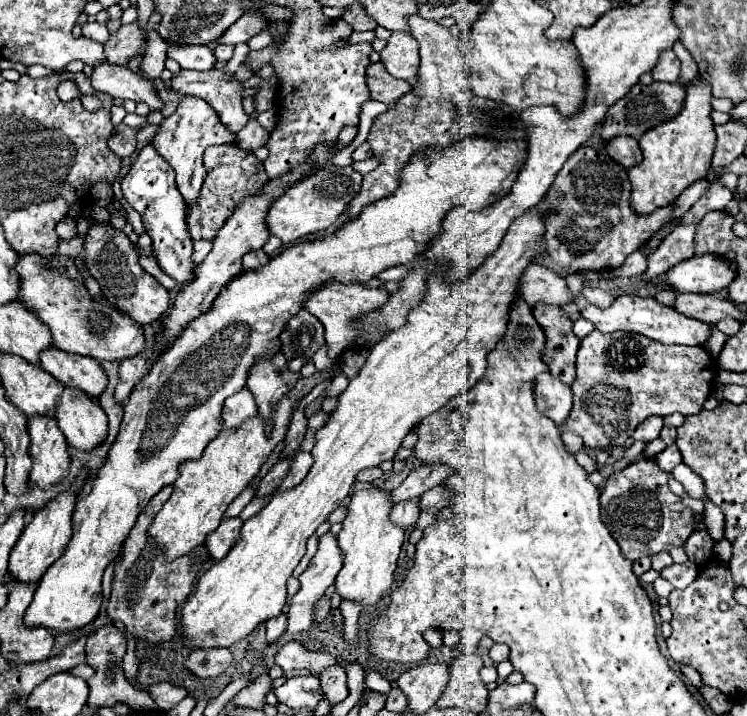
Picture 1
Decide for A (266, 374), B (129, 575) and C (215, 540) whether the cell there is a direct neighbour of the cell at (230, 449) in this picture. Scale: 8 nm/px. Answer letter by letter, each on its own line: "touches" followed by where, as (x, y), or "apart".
A: touches (277, 402)
B: touches (159, 542)
C: touches (212, 531)

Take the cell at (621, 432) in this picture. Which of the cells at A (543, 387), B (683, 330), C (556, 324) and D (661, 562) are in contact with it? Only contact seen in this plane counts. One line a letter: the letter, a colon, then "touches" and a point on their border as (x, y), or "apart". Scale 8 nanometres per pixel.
A: touches (572, 407)
B: touches (635, 333)
C: touches (575, 362)
D: apart

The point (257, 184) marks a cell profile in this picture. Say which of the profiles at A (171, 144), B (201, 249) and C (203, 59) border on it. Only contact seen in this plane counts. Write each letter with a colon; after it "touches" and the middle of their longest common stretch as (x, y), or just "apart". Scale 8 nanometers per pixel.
A: touches (205, 167)
B: touches (202, 240)
C: apart

